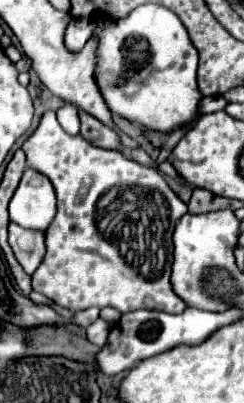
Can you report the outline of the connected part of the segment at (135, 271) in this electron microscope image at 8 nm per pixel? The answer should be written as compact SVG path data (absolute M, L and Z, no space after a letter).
M52 110L44 112L38 128L22 144L28 166L42 172L52 182L58 196L58 212L46 230L46 256L32 274L32 288L58 306L72 312L86 308L116 308L132 312L140 308L182 314L184 300L172 290L172 236L178 220L186 214L186 204L172 192L156 168L128 160L118 150L96 148L82 136L70 136L62 130Z

